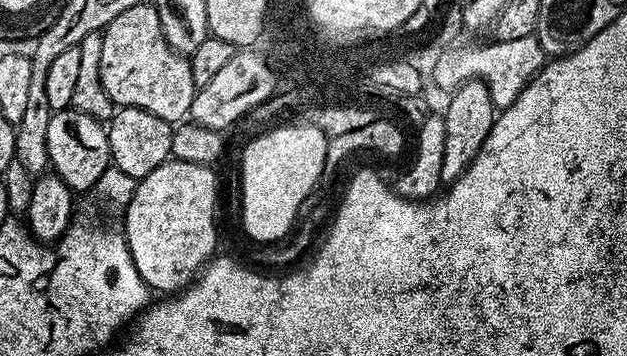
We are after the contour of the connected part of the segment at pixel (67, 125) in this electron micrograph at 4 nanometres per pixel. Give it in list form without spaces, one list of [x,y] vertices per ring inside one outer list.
[[[54,111],[47,125],[47,153],[52,174],[57,175],[73,190],[81,193],[96,188],[99,177],[111,165],[109,133],[106,124],[82,111]]]

